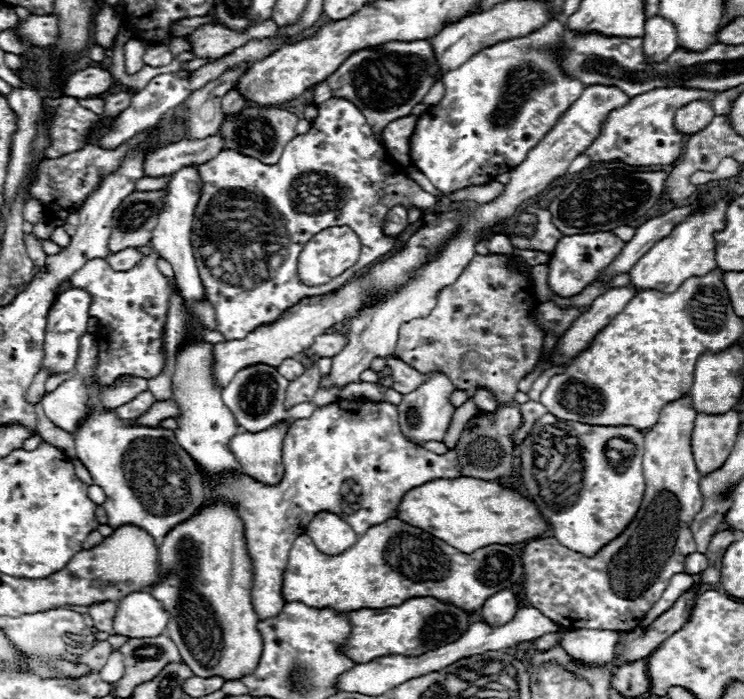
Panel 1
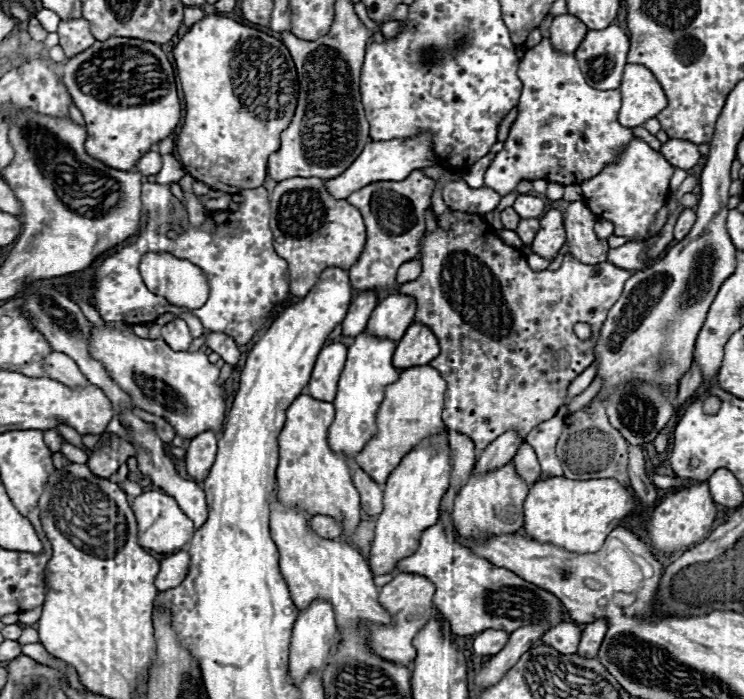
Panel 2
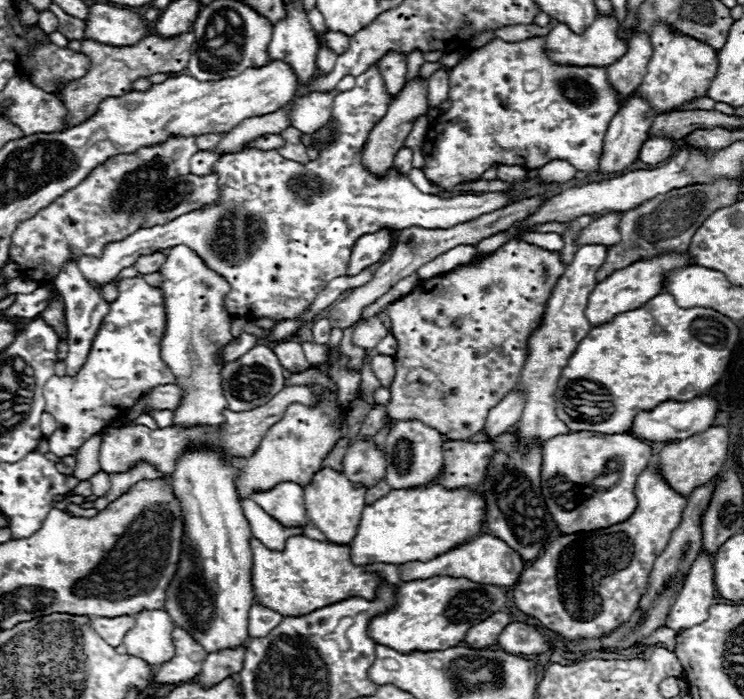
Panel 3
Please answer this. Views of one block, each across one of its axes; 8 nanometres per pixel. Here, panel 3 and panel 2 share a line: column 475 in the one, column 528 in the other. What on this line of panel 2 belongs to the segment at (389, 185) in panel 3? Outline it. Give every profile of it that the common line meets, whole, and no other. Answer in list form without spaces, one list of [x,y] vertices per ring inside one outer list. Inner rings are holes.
[[[520,194],[512,206],[520,218],[540,218],[544,212],[544,202],[530,194]]]

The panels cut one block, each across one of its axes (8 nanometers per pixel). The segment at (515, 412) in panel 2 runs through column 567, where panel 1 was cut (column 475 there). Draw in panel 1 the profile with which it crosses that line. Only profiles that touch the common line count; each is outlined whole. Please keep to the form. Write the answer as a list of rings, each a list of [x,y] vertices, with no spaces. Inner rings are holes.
[[[474,256],[460,278],[436,294],[434,310],[400,328],[396,356],[422,374],[440,372],[474,398],[478,388],[494,394],[498,406],[510,404],[518,382],[538,364],[544,332],[536,326],[536,306],[514,306],[516,294],[532,296],[532,278],[514,268],[512,256]],[[508,362],[514,368],[508,368]]]

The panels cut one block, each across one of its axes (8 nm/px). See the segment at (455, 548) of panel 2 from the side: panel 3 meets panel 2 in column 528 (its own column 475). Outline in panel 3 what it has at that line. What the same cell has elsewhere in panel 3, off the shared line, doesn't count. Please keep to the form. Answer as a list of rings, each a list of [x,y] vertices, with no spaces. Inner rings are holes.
[[[434,576],[400,586],[398,602],[384,614],[378,614],[368,624],[368,636],[382,646],[410,654],[414,650],[432,652],[458,646],[466,632],[506,606],[506,590],[500,586],[484,586],[466,578]]]

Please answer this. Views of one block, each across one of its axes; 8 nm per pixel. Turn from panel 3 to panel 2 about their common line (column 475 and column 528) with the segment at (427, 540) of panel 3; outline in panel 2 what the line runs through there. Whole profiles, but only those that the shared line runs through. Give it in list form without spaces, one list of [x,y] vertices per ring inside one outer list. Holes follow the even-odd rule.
[[[554,476],[530,486],[524,502],[524,530],[540,544],[554,544],[562,550],[586,554],[596,552],[604,538],[636,508],[636,500],[614,478],[570,480]]]

